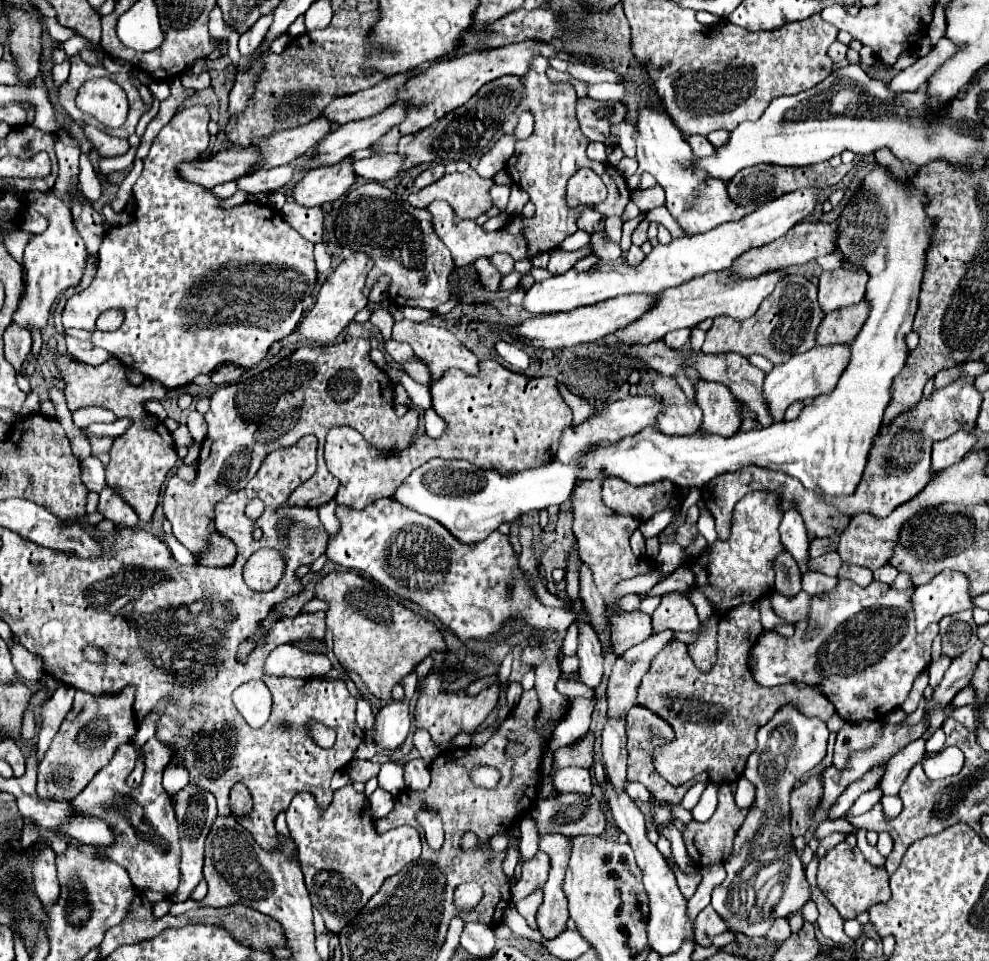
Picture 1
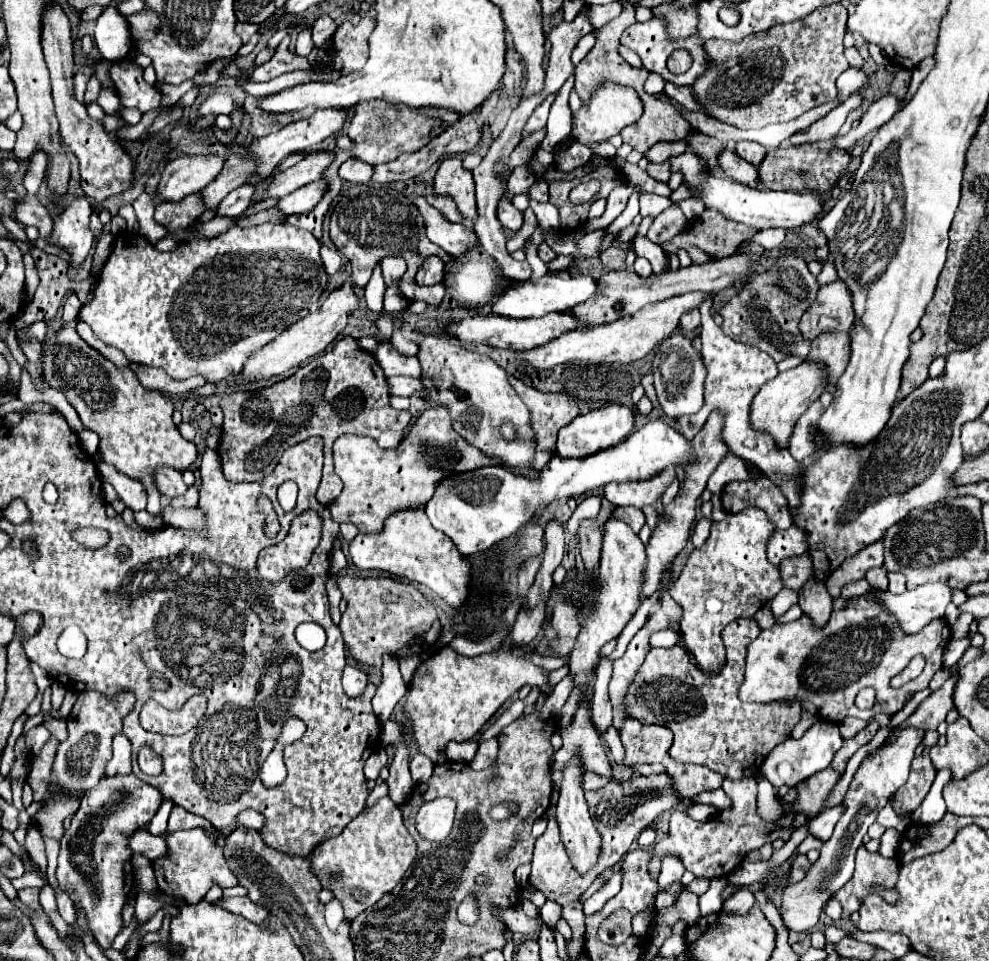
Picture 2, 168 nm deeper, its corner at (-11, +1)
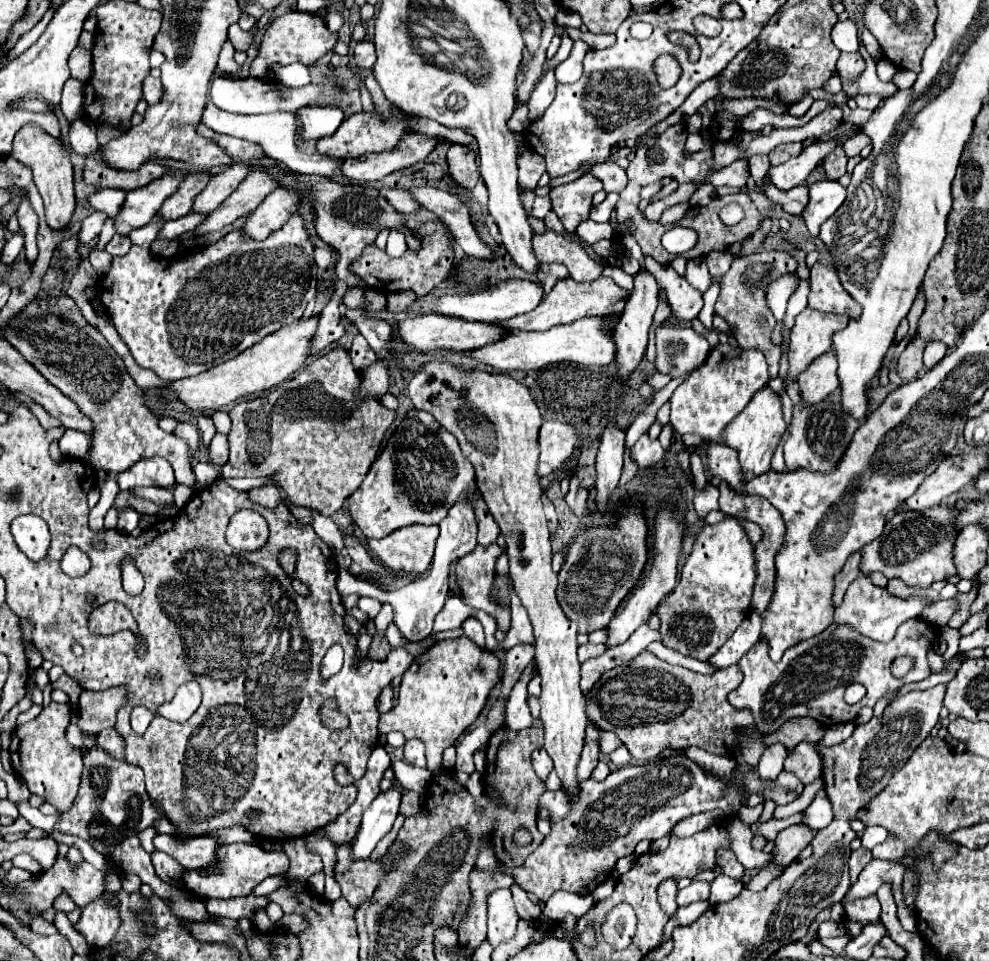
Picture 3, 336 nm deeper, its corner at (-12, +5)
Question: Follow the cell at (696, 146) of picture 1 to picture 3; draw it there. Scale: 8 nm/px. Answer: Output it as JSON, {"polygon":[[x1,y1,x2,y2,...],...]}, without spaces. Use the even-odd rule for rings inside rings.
{"polygon":[[766,185,764,195,766,195,770,201,782,205,782,209,784,209,786,213,790,213,790,215,794,215,794,217,802,217,802,213,804,213,804,203,808,203,808,185,798,185,798,187,790,189,790,191,778,191,776,187]]}

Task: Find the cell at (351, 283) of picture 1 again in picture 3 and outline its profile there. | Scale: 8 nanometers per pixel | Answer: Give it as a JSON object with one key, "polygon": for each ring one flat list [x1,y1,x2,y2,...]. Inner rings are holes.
{"polygon":[[318,317,298,319,292,325,282,327,280,331,264,337,260,343,252,345,250,349,242,351,234,359,212,367,200,375,184,377,172,381,168,389,172,391,172,399,180,401,186,409,192,411,206,411,206,409,222,409,240,397,248,397,252,393,278,387,284,383,292,373,296,373,310,355,310,337,316,333]]}

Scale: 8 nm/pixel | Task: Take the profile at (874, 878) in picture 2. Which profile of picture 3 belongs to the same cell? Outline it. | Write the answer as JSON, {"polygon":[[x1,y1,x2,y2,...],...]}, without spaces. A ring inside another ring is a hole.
{"polygon":[[860,847,860,849,852,851,850,861,848,861,848,867,850,867,850,883,856,883,860,871,868,865,870,859,872,859,872,853,870,853,868,849,862,849,862,847]]}

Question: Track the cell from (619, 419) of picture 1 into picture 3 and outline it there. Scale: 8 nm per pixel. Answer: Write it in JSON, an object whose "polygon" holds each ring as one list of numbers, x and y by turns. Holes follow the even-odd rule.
{"polygon":[[546,421,540,427,538,445,538,475,550,475,558,471,574,453,574,447,580,445,580,433,576,427,560,421]]}

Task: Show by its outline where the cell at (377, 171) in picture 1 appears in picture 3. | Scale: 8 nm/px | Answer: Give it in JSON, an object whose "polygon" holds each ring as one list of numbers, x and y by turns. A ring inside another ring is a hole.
{"polygon":[[208,101,208,105,204,107,204,115,202,115,202,123,216,131,216,133,224,133,224,135,232,135,238,139,246,139,250,143,256,143,262,147,264,155,288,165,288,169,298,171,298,173,316,173,316,175,332,175,332,173,340,173,340,165,342,159,334,159,328,155,306,155,302,151,296,149,296,141,294,141,295,131,298,129,298,121,292,113,268,113,268,115,238,115,238,113,228,113,220,107,216,107,212,101]]}

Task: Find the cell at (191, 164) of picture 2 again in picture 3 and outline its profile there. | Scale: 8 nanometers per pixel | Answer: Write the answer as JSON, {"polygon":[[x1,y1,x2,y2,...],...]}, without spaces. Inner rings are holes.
{"polygon":[[176,171,176,173,170,173,162,179,152,181,146,187,128,191,128,197,126,197,124,205,120,207,118,215,112,217,116,233,118,235,130,235,130,231,148,225,150,219,154,217,154,213,164,203,164,199,178,189,178,185,184,177,186,177,184,173]]}

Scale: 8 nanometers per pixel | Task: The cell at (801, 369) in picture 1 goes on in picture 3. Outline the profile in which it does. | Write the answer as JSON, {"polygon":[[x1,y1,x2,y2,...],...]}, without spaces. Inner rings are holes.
{"polygon":[[762,387,760,391,756,391,756,395,748,403,748,407,744,407,744,411,732,423,728,423,728,429,724,429,724,445,738,451,738,461,742,467,744,481,748,481,760,473,766,473,770,469,772,453,778,447,778,443,786,431,780,399,782,397,776,391,772,391,770,387]]}

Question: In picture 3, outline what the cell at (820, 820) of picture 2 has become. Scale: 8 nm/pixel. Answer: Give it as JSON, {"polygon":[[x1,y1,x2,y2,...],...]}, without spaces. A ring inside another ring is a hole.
{"polygon":[[792,825,784,831,780,831,774,839,774,849,772,849,772,863,778,867,788,867,798,853,810,845,814,833,810,827,804,825]]}

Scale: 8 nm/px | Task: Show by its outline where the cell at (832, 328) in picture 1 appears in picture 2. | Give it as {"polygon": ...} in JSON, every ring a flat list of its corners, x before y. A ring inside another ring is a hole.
{"polygon":[[847,331,841,333,827,333,819,335,819,339,813,339,811,353,807,359,811,361,823,361,829,369,829,385,833,387,839,375,847,367,847,359,851,359,851,349,847,347]]}

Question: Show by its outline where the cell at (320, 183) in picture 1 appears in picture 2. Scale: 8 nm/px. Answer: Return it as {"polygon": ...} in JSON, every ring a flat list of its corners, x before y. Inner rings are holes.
{"polygon":[[319,179,315,183,309,183,285,197,279,199,277,207,285,213,285,215,291,215,291,213,307,213,311,211,319,199,327,193,327,181,325,179]]}

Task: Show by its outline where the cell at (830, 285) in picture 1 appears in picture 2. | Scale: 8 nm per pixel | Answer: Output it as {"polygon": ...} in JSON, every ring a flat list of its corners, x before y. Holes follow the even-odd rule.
{"polygon":[[837,279,819,289,815,303,801,317,801,333,805,339,815,339,825,331,847,331,851,329,851,291]]}

